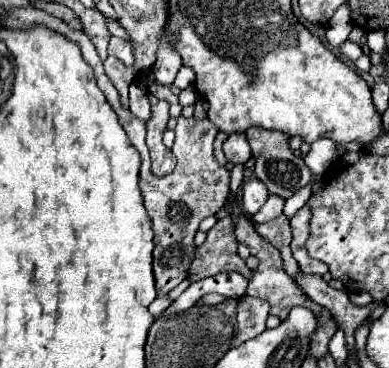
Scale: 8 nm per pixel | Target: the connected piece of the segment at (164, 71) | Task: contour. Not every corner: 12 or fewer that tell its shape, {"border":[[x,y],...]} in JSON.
{"border":[[163,34],[157,62],[153,64],[157,84],[171,86],[181,56],[171,48]]}

